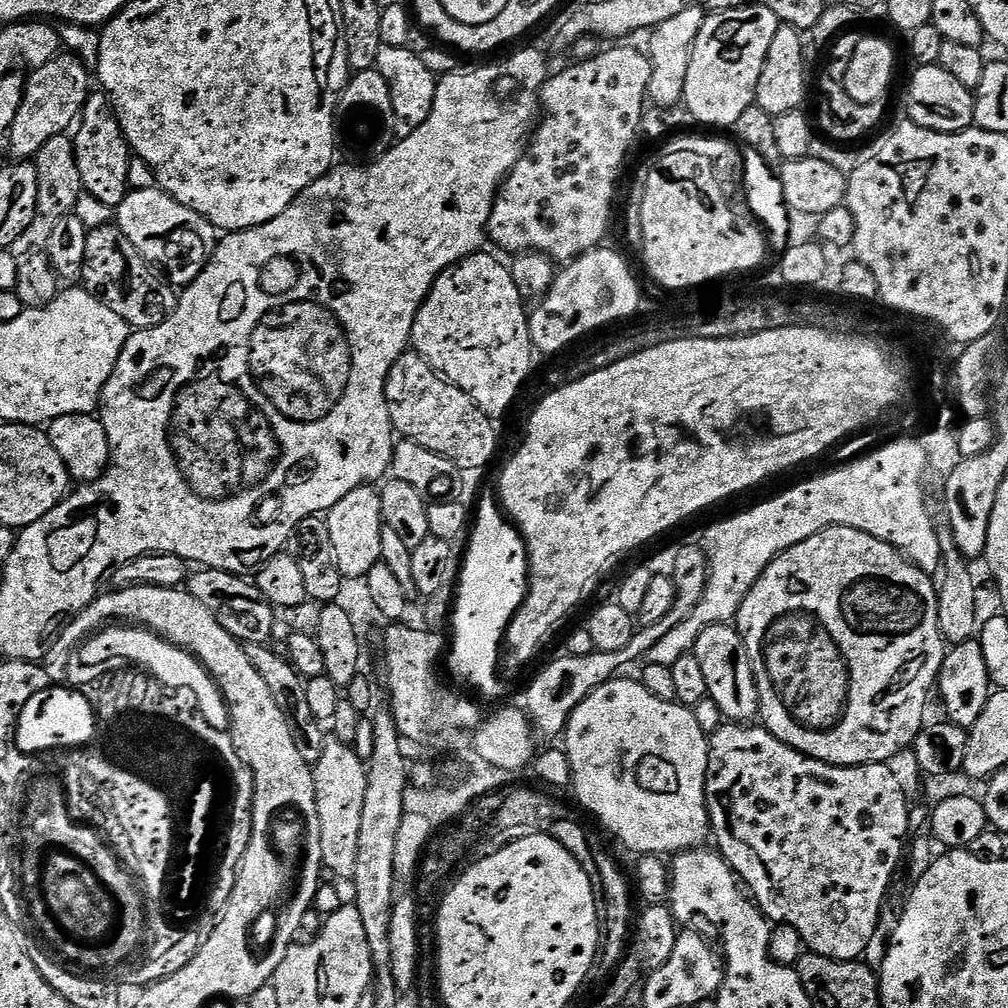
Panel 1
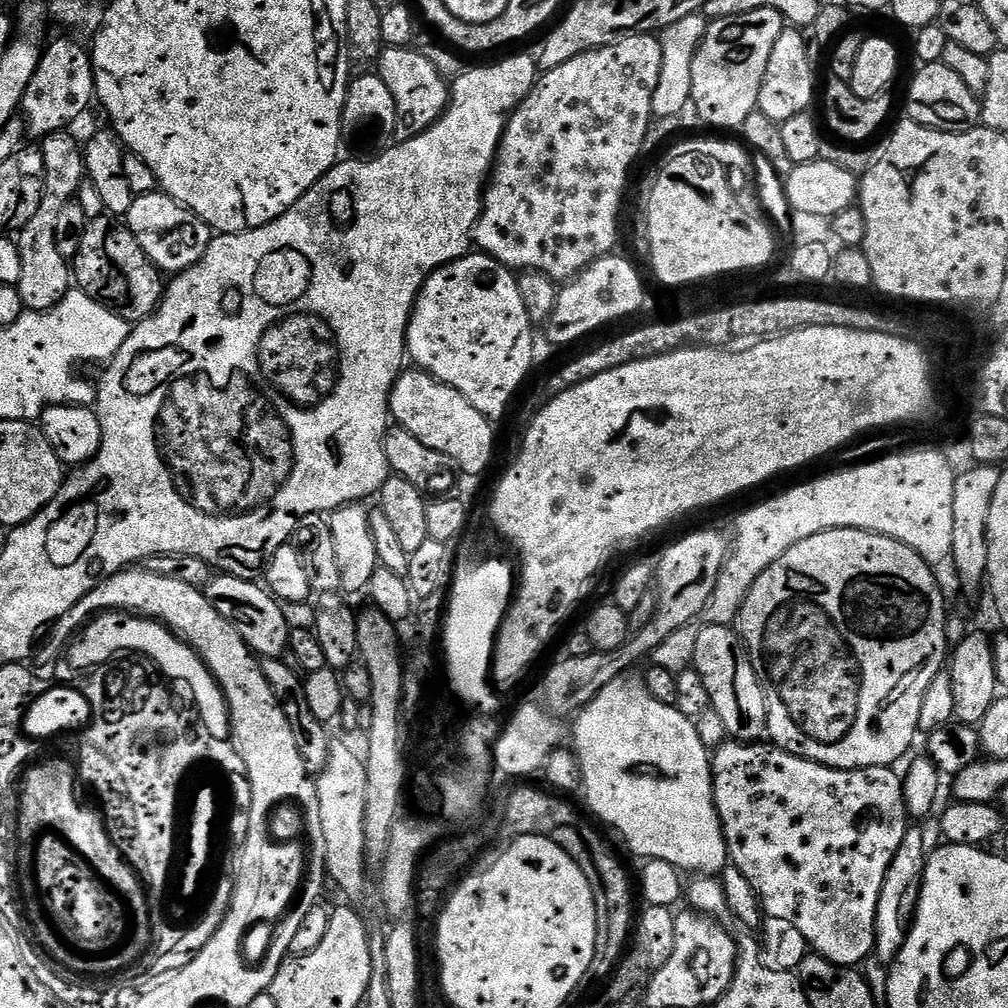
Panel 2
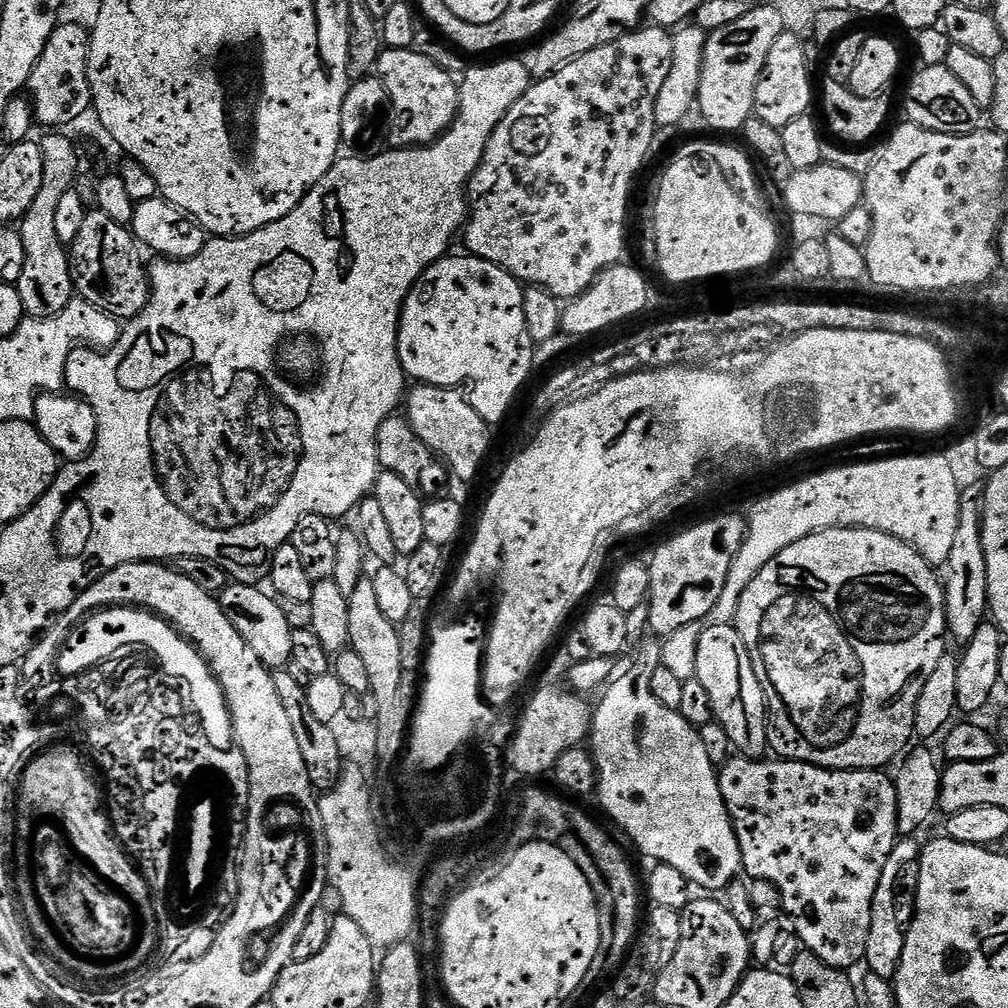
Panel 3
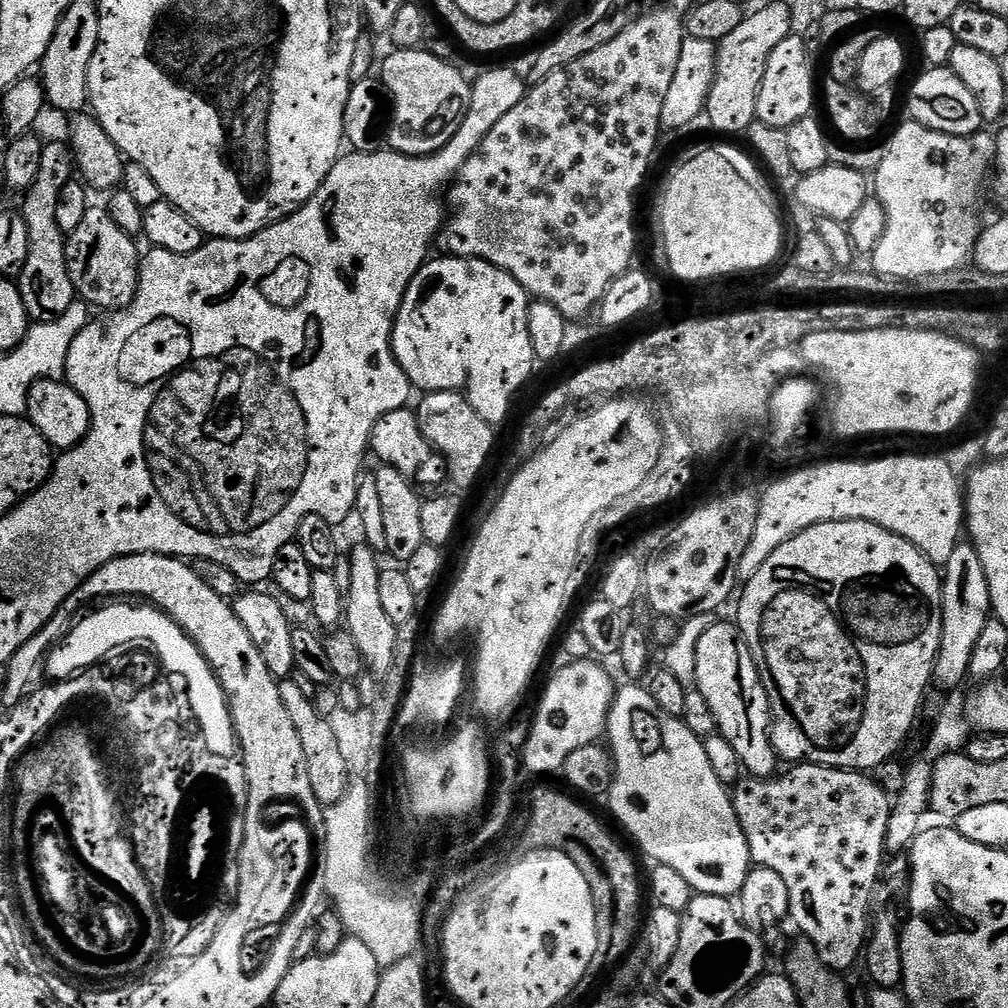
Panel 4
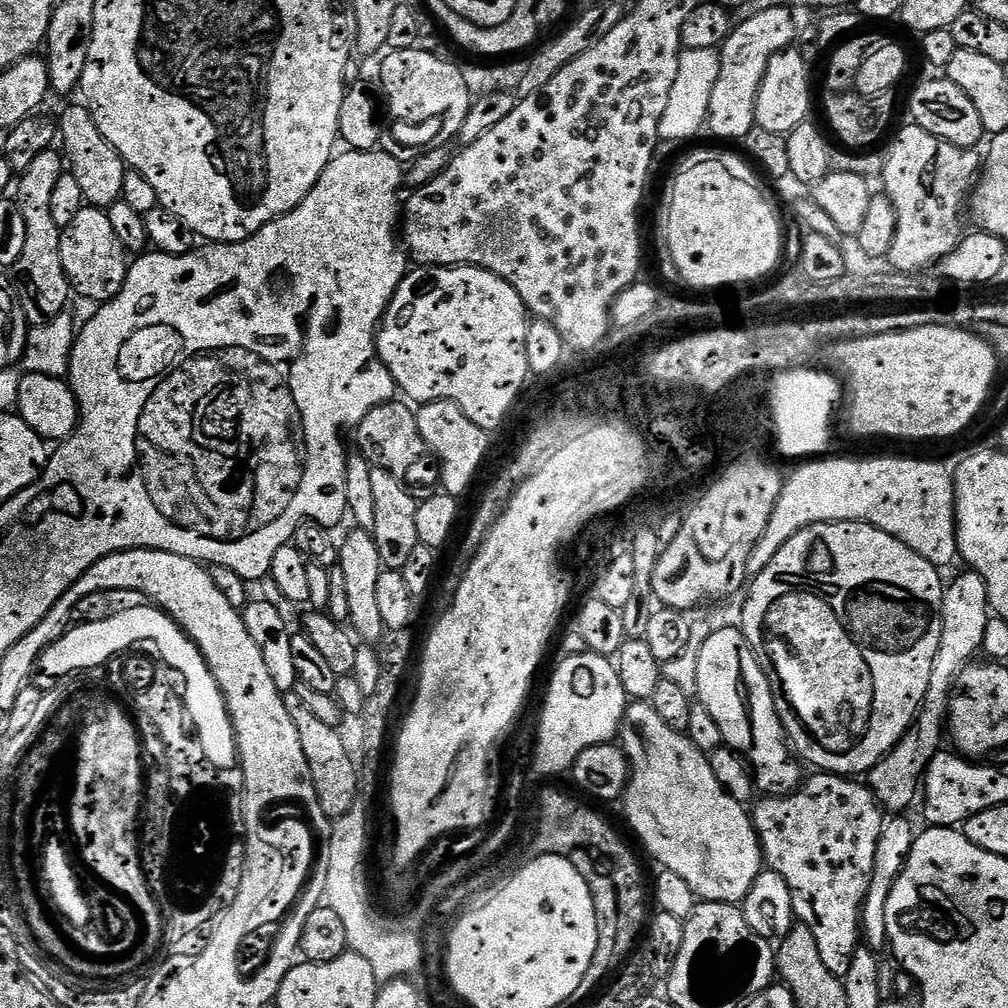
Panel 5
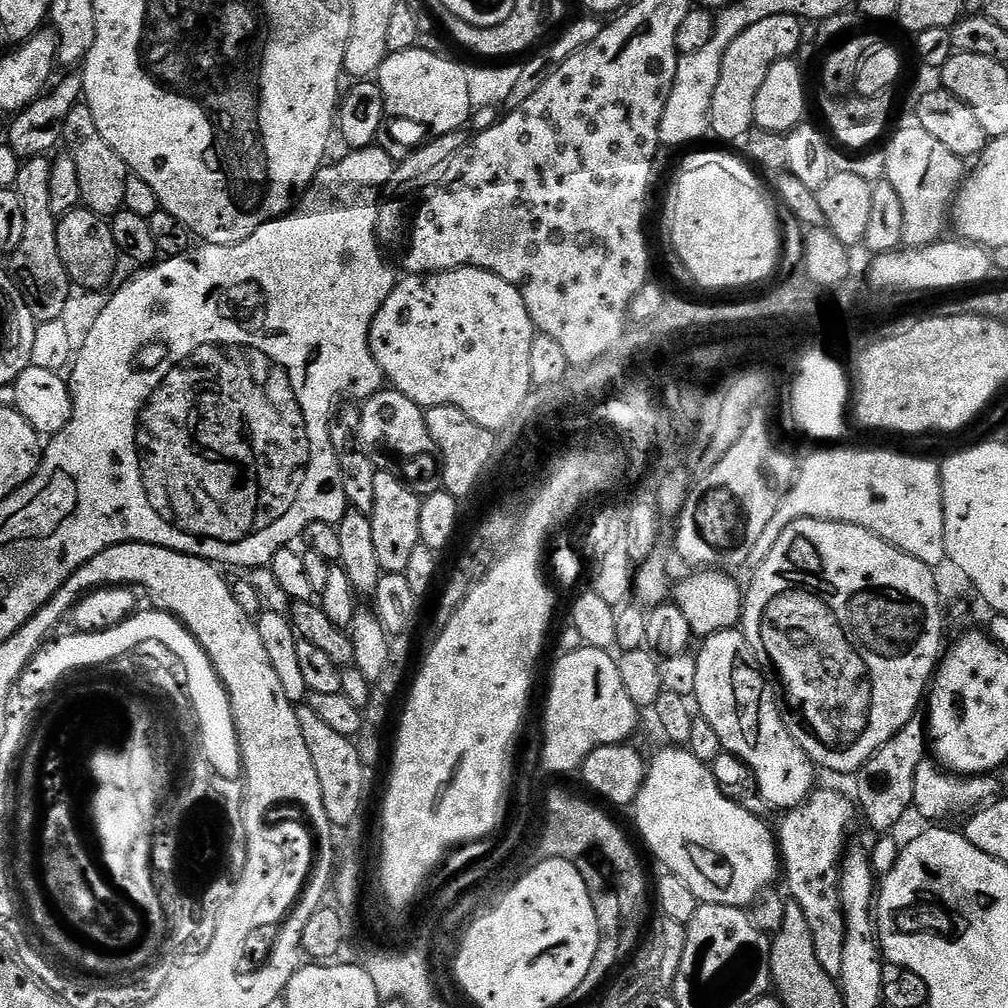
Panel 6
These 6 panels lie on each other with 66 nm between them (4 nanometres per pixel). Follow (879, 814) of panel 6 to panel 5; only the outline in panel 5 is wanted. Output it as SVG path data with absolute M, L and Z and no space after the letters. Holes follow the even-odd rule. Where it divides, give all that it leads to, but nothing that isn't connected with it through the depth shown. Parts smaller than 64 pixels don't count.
M964 570L961 576L947 581L940 607L942 634L938 638L938 654L934 654L930 686L926 686L924 701L906 734L866 773L866 783L885 813L904 814L915 800L917 803L924 772L932 756L942 748L940 731L943 733L946 728L948 701L952 698L956 677L977 657L976 652L978 654L981 651L989 617L986 582L978 573Z

